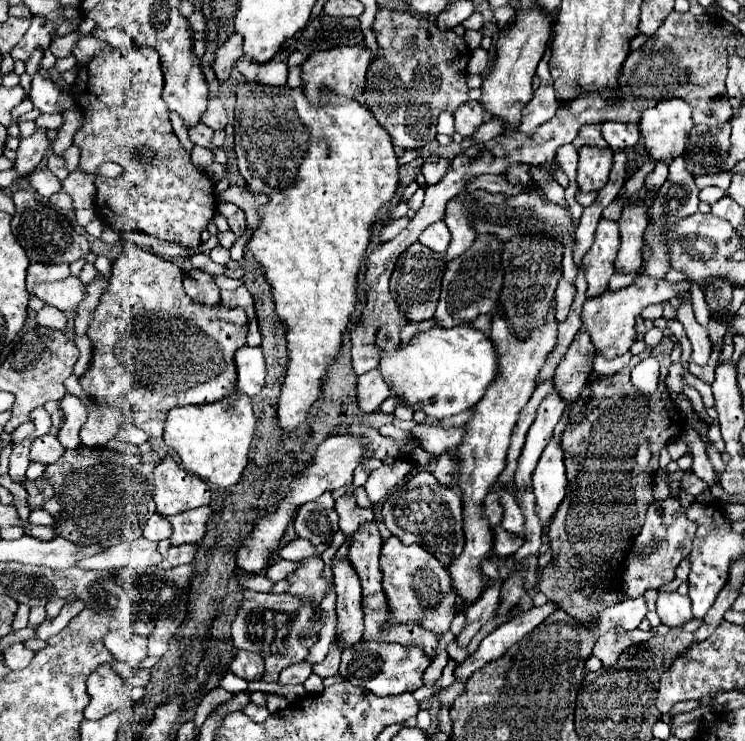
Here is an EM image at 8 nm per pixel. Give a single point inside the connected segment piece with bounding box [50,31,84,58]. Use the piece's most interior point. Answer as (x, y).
(61, 47)

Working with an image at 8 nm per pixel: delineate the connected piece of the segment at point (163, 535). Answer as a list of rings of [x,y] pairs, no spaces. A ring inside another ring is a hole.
[[[154,513],[154,517],[146,523],[144,537],[148,541],[156,541],[156,543],[162,539],[168,539],[170,537],[170,523],[160,513]]]

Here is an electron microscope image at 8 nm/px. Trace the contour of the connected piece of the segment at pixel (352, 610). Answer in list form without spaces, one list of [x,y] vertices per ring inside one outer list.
[[[332,559],[332,571],[334,571],[334,589],[336,589],[336,613],[338,613],[336,637],[342,641],[342,647],[350,647],[358,643],[364,633],[360,581],[354,569],[350,569],[348,559],[344,561]]]

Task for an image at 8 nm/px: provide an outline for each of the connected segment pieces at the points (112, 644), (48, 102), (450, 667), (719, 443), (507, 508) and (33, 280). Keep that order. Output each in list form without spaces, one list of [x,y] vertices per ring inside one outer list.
[[[116,629],[104,635],[106,649],[114,655],[116,661],[128,663],[132,669],[138,667],[138,663],[146,657],[146,637],[128,633],[126,629]]]
[[[40,73],[32,75],[32,89],[30,89],[30,101],[34,107],[38,107],[42,113],[60,113],[58,99],[60,89],[50,79],[44,79]]]
[[[448,661],[448,665],[444,667],[444,673],[442,673],[442,677],[438,679],[438,687],[442,687],[442,689],[446,689],[446,687],[450,687],[452,685],[452,681],[454,681],[454,669],[456,669],[456,661]]]
[[[710,425],[706,435],[708,435],[710,445],[714,445],[718,449],[718,453],[724,453],[724,441],[722,441],[720,427],[718,425]]]
[[[496,489],[498,497],[500,497],[500,505],[504,509],[504,515],[502,515],[502,527],[510,533],[516,533],[518,537],[526,537],[526,531],[524,531],[524,515],[522,515],[522,507],[518,505],[518,501],[504,489]]]
[[[30,265],[28,267],[28,279],[26,279],[26,289],[28,293],[34,291],[36,285],[40,283],[52,283],[58,279],[66,279],[70,275],[68,265]]]

